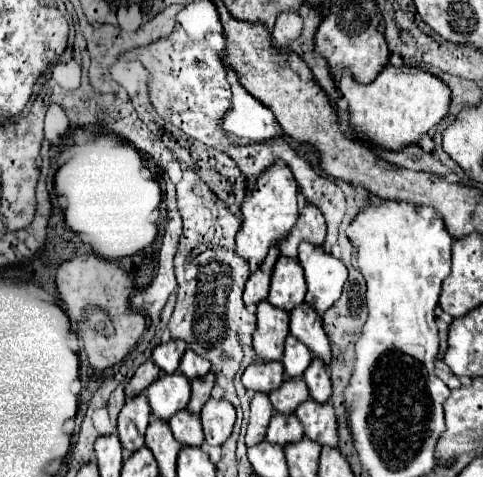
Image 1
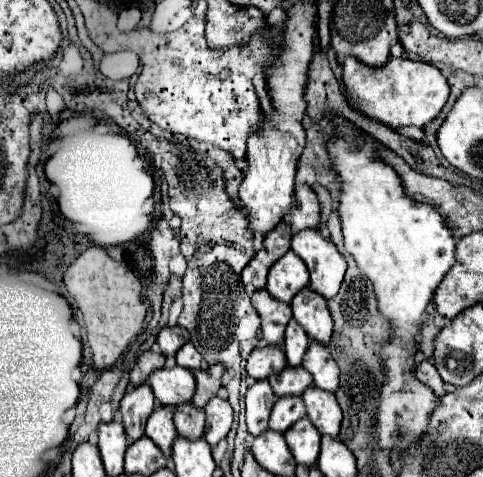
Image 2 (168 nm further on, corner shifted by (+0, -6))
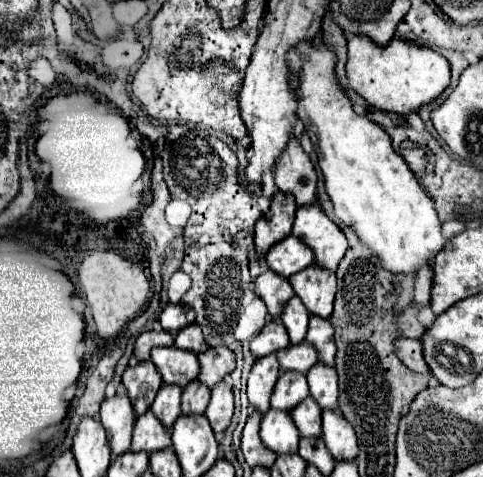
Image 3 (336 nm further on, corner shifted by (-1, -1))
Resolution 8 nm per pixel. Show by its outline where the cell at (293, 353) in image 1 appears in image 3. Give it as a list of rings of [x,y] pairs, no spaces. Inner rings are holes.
[[[293,297],[283,315],[281,315],[281,321],[289,333],[289,339],[293,345],[299,345],[305,341],[305,335],[307,335],[307,325],[309,325],[309,313],[305,309],[305,305],[301,303],[299,297]]]

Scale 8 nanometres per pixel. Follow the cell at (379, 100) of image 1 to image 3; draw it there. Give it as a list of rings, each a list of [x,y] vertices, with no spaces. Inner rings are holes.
[[[359,35],[351,37],[345,69],[349,87],[357,95],[361,95],[369,105],[397,115],[419,111],[423,105],[435,101],[449,85],[449,63],[445,57],[429,47],[421,47],[397,37],[393,37],[391,43],[383,49],[377,47],[371,39],[367,41]]]

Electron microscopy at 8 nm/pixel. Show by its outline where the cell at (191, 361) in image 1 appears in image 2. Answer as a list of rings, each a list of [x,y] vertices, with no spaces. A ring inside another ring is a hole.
[[[192,342],[184,344],[184,346],[178,350],[178,354],[176,354],[176,364],[178,364],[178,366],[184,366],[184,368],[188,368],[188,370],[198,370],[198,368],[206,368],[206,366],[208,366],[206,360],[200,356],[200,352],[194,348]]]

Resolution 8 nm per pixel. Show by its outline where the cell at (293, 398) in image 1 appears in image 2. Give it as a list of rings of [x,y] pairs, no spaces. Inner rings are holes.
[[[286,366],[282,372],[270,376],[270,386],[274,388],[276,396],[300,396],[310,384],[310,372],[306,372],[302,366]]]

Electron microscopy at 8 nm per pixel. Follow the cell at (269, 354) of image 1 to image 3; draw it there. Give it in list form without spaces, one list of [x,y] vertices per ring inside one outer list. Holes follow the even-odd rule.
[[[265,271],[263,275],[259,275],[255,279],[255,295],[261,297],[269,309],[271,319],[279,319],[283,313],[283,307],[287,305],[287,301],[295,295],[293,287],[289,285],[287,279],[283,279],[277,273]]]

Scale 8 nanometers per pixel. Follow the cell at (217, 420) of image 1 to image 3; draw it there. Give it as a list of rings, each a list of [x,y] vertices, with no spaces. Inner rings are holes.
[[[219,383],[211,389],[211,401],[205,411],[205,417],[209,419],[215,433],[223,433],[233,417],[233,391],[227,383]]]

